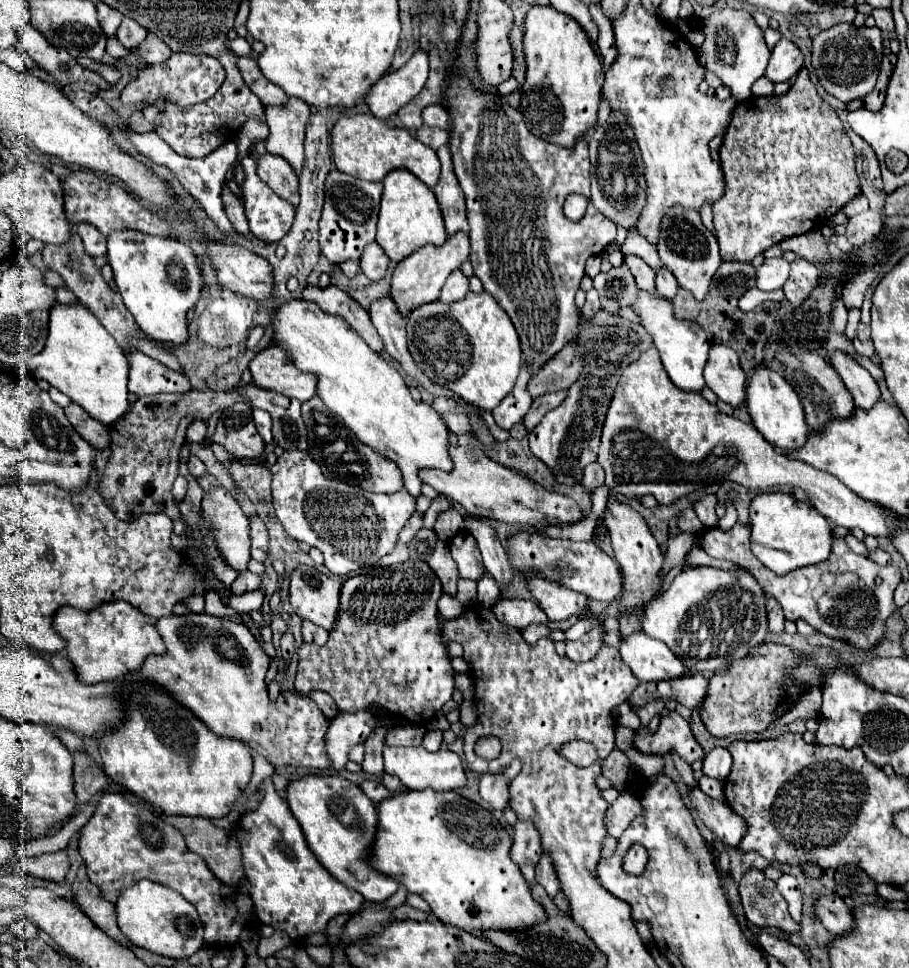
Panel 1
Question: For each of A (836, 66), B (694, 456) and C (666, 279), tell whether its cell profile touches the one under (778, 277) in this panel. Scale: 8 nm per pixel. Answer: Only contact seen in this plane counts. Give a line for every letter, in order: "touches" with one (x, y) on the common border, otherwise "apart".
A: apart
B: apart
C: apart

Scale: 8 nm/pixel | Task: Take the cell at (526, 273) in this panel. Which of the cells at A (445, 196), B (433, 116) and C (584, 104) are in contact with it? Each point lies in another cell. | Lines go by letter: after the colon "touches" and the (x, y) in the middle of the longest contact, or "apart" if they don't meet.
A: touches (459, 187)
B: touches (448, 116)
C: touches (544, 139)

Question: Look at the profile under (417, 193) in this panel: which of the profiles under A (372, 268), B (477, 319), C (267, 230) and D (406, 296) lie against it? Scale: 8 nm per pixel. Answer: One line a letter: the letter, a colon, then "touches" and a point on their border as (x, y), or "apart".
A: touches (383, 250)
B: apart
C: apart
D: touches (421, 248)

